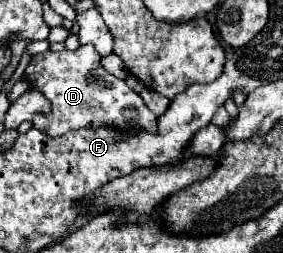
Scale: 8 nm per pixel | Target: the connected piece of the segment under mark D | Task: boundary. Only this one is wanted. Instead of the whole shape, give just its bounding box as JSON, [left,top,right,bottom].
[25,47,157,137]

